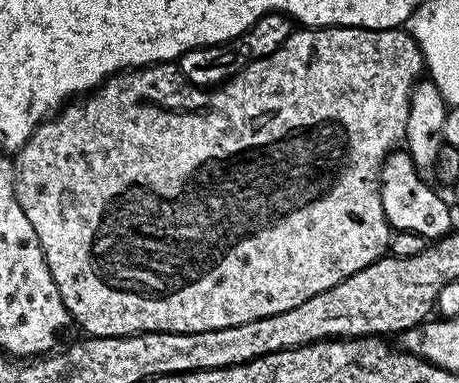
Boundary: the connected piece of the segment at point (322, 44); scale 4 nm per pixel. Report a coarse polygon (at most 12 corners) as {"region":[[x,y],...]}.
{"region":[[295,28],[40,122],[17,193],[92,338],[249,324],[388,253],[424,70]]}

